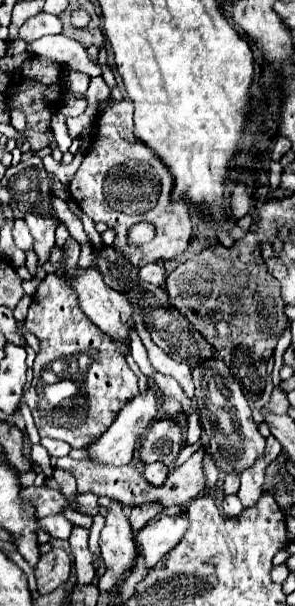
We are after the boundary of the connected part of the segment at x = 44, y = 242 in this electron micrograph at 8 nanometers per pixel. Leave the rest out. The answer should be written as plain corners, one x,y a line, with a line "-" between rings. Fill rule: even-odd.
26,213
24,221
26,221
26,225
32,231
34,251
38,255
38,273
36,273
36,277
42,279
46,275
46,271
42,269
42,265
50,259
50,247
54,247
54,231
56,231
58,219
54,219
52,215

